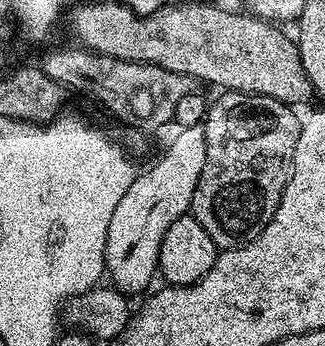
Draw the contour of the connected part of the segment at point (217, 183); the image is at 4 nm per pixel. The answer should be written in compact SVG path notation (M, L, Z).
M239 90L219 95L204 119L206 155L190 210L192 217L204 228L204 232L208 232L208 236L212 236L219 248L233 250L245 247L272 220L290 179L290 169L294 166L300 118L290 111L293 109L287 103L272 96L242 94Z

